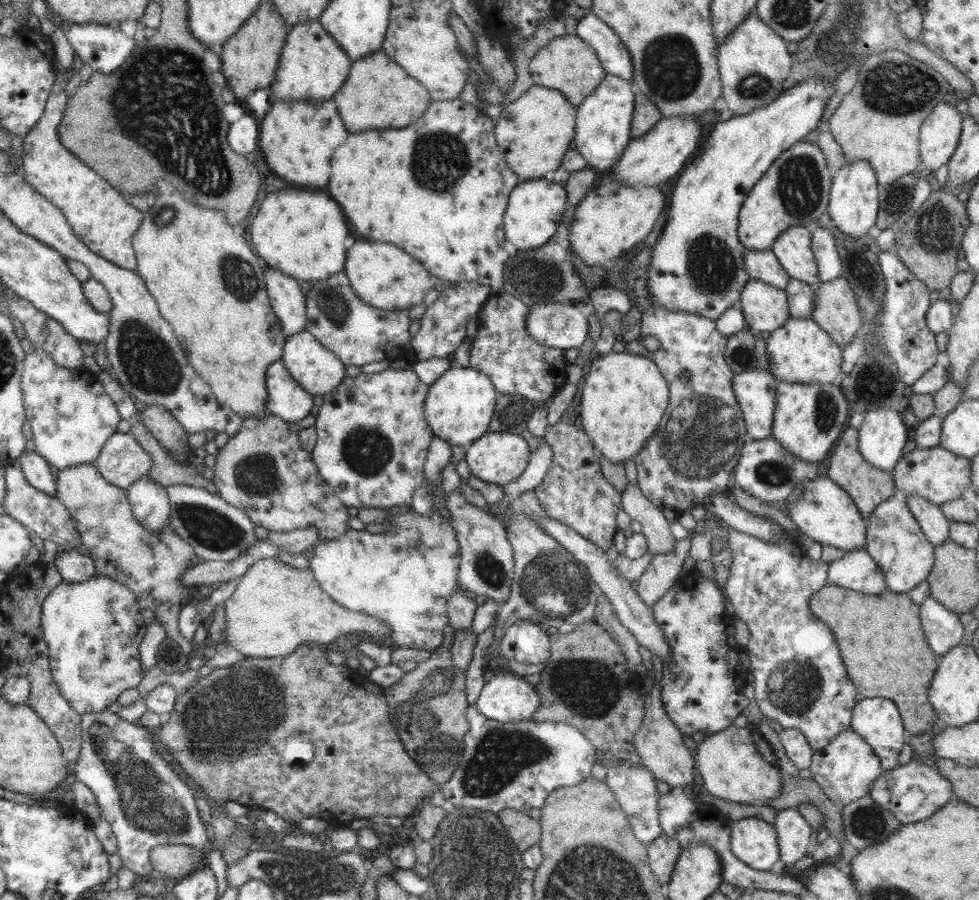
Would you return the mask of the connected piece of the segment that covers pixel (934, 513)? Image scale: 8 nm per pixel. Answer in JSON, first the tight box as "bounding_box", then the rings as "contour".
{"bounding_box":[905,495,950,547],"contour":[[[918,495],[906,496],[905,500],[928,542],[937,547],[949,540],[950,521],[944,516],[939,505]]]}

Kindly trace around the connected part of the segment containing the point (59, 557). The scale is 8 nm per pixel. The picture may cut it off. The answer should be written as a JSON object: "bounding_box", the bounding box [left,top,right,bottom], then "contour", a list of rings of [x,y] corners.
{"bounding_box":[54,548,97,583],"contour":[[[72,548],[70,551],[60,550],[55,556],[54,564],[62,581],[68,583],[84,583],[97,574],[93,559],[83,556],[76,548]]]}

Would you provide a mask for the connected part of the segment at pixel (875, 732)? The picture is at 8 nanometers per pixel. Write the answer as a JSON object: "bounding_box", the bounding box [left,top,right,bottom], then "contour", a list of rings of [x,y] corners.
{"bounding_box":[851,697,905,771],"contour":[[[860,697],[853,709],[851,728],[872,747],[885,771],[898,765],[898,757],[904,746],[905,728],[903,727],[903,718],[892,700],[880,697]]]}

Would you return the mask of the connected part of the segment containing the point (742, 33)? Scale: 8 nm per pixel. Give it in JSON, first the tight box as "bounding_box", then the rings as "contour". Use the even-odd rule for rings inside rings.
{"bounding_box":[717,11,793,115],"contour":[[[755,11],[751,12],[730,33],[730,36],[717,48],[717,63],[722,83],[722,98],[728,104],[728,110],[734,115],[746,115],[756,108],[764,107],[782,95],[783,82],[791,73],[793,58],[786,49],[786,41],[778,36],[767,24],[764,24]]]}

